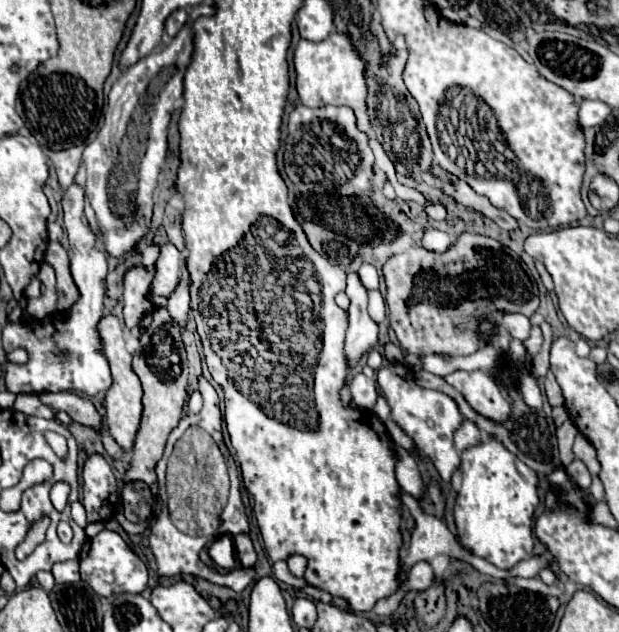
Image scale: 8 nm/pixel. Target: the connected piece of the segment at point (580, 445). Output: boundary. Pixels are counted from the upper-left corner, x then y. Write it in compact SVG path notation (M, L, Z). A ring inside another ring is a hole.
M581 433L575 437L573 453L575 453L575 457L579 457L579 459L587 465L587 469L589 469L589 473L591 473L593 477L599 473L601 465L599 465L599 461L597 461L597 451L595 451L595 447L589 443L589 439L583 437Z

